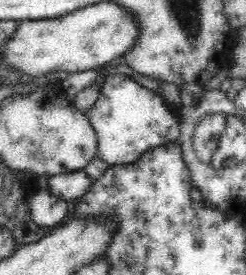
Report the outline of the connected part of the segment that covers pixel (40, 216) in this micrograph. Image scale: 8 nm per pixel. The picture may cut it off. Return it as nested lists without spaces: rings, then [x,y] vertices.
[[[48,187],[43,188],[31,199],[30,213],[34,223],[54,229],[67,216],[67,201],[53,196]]]

